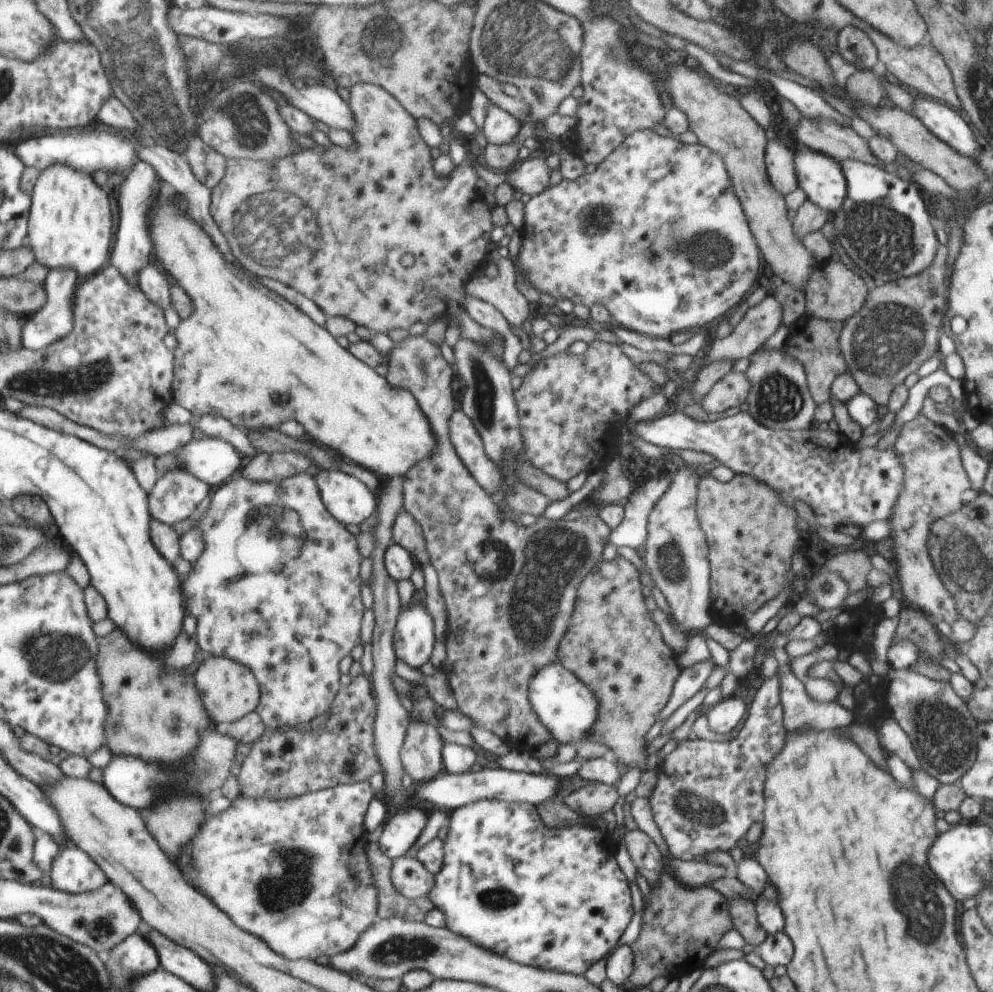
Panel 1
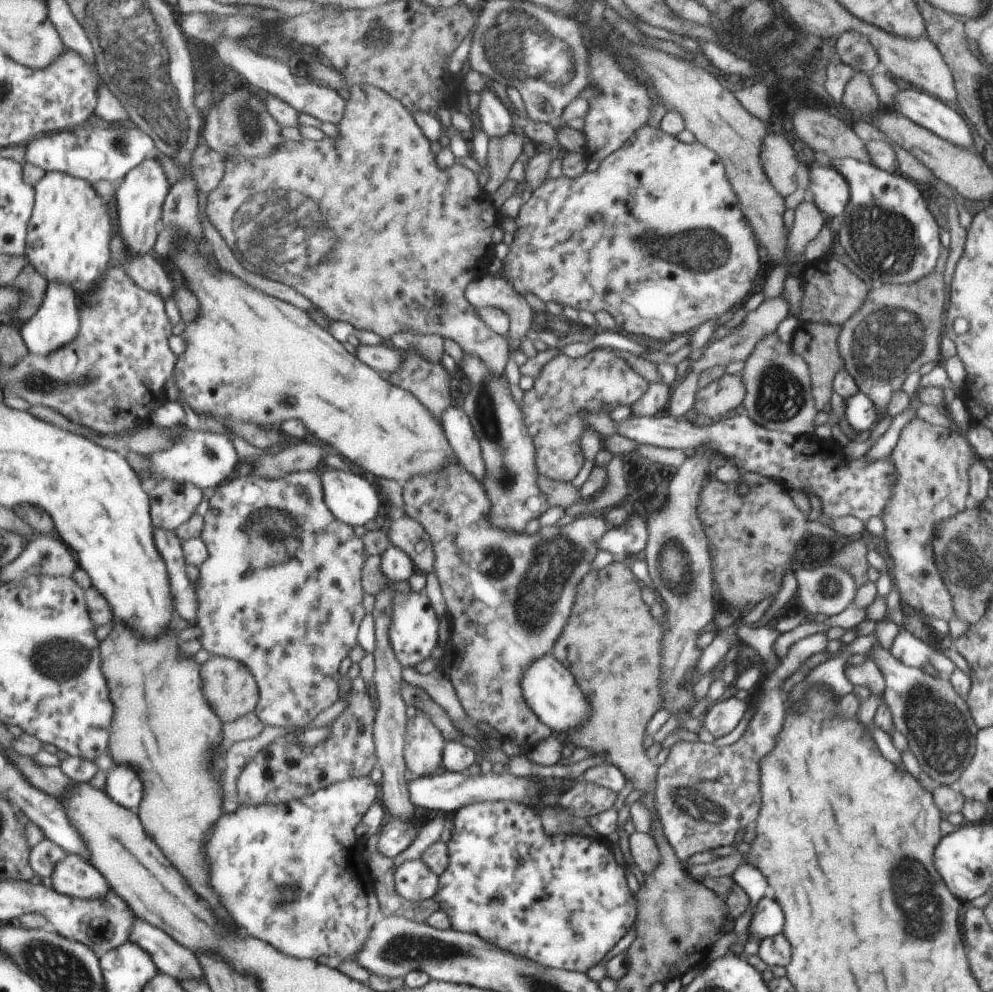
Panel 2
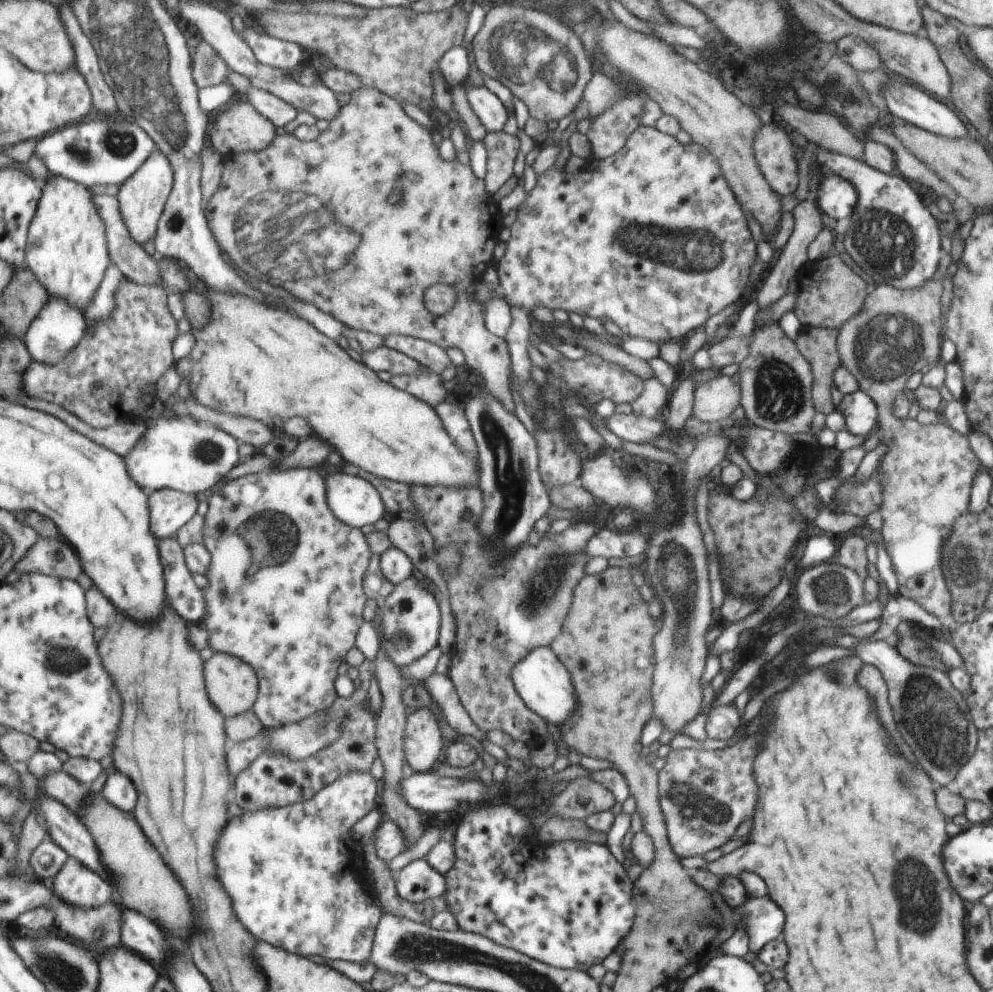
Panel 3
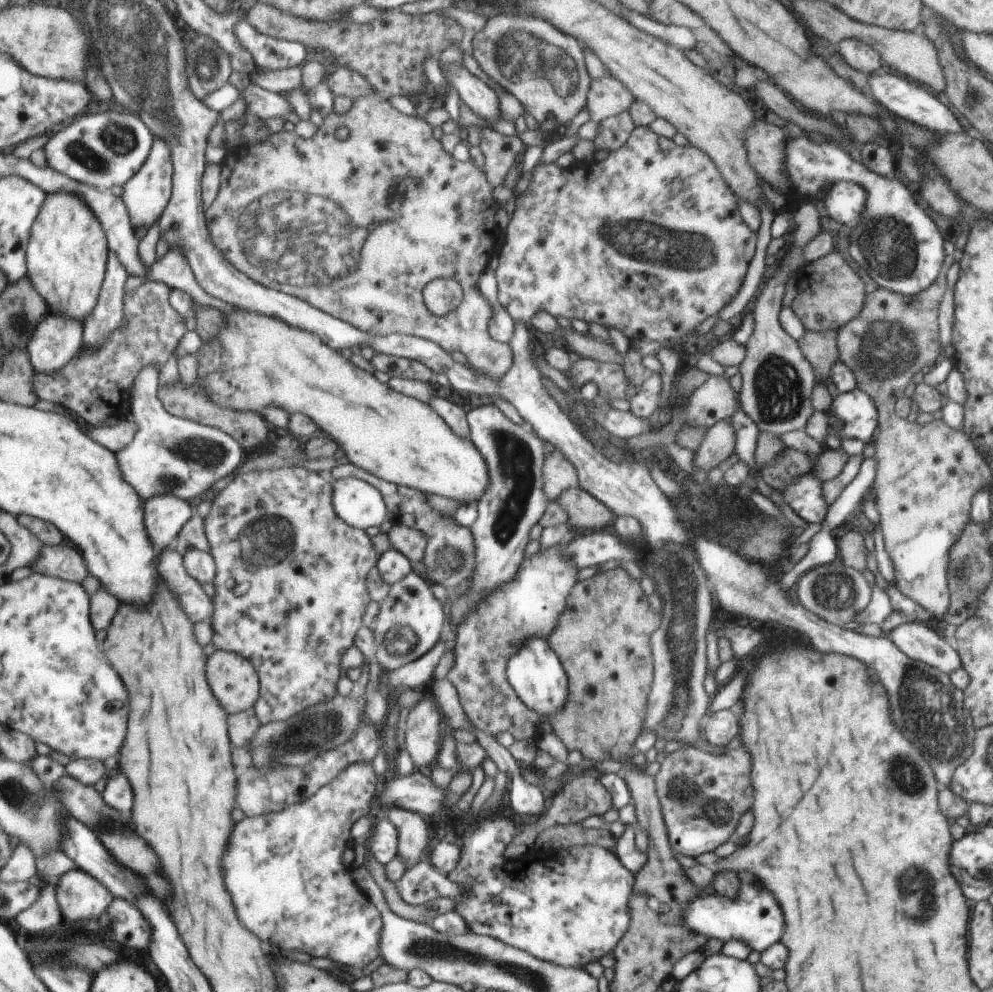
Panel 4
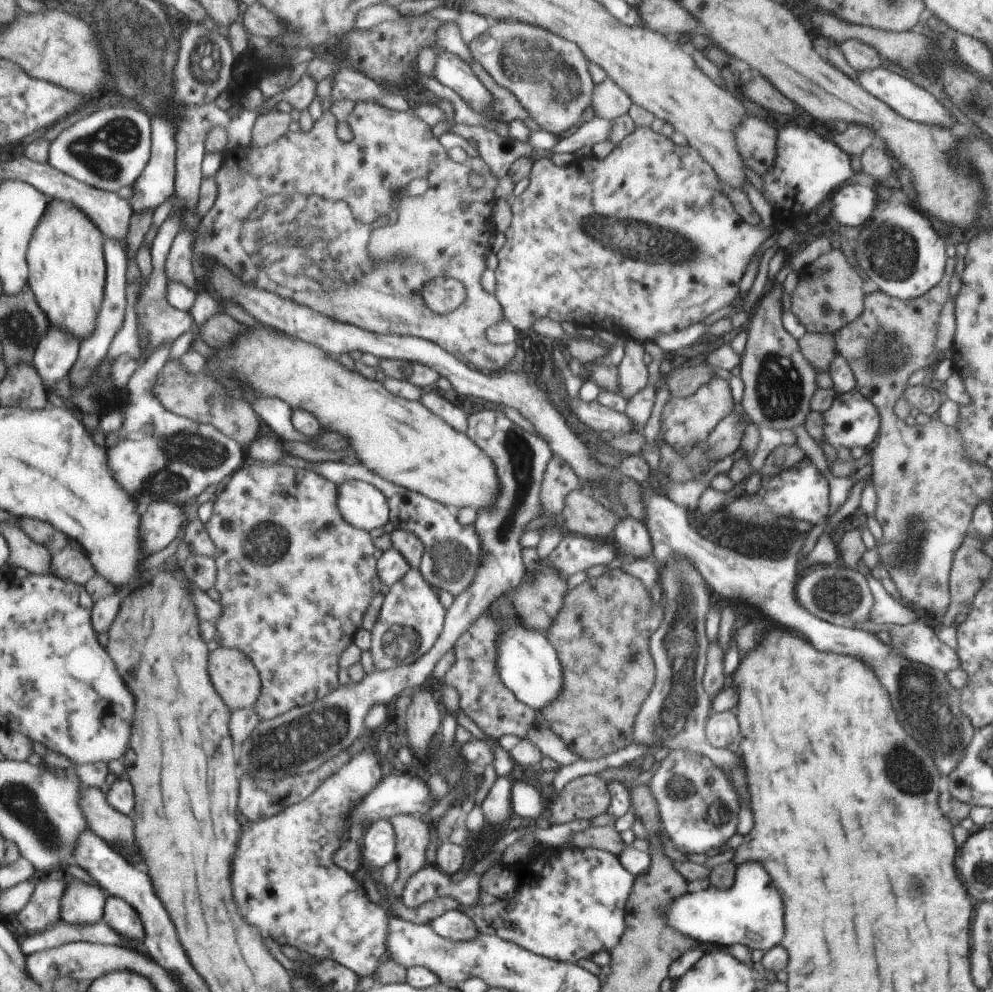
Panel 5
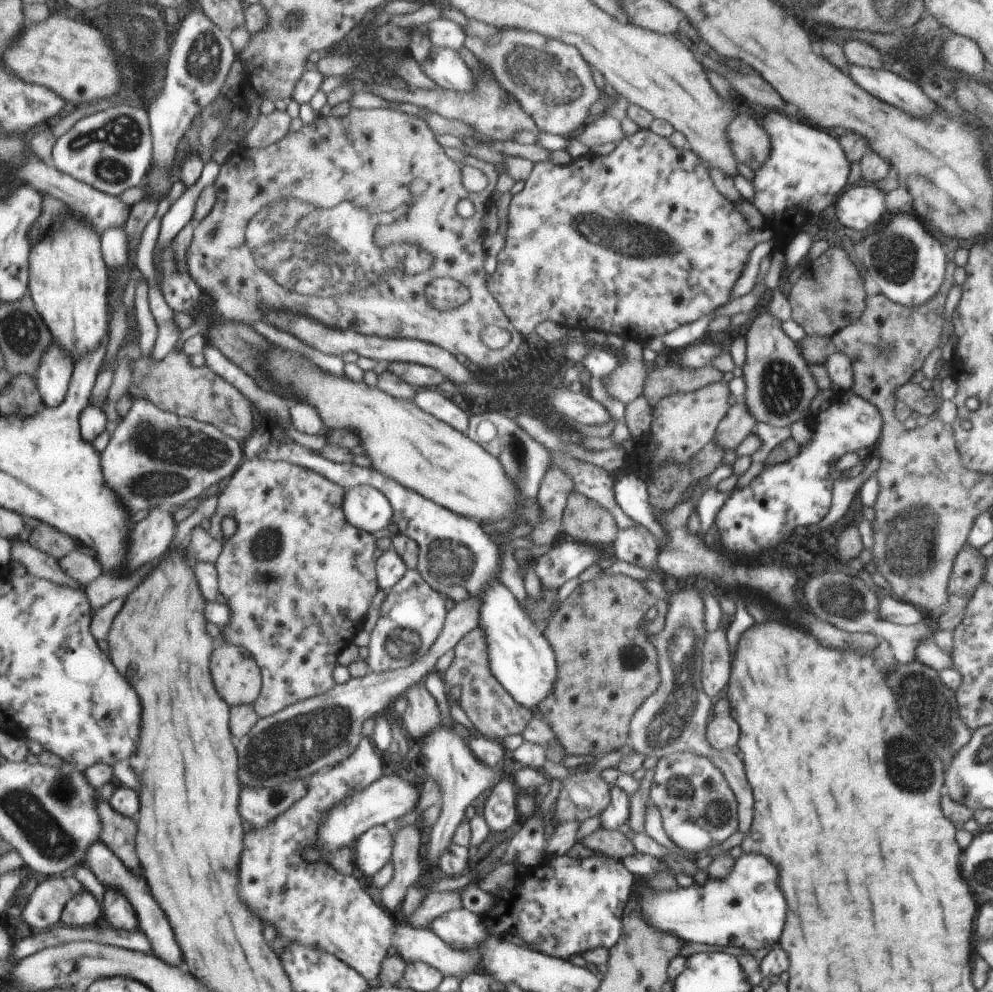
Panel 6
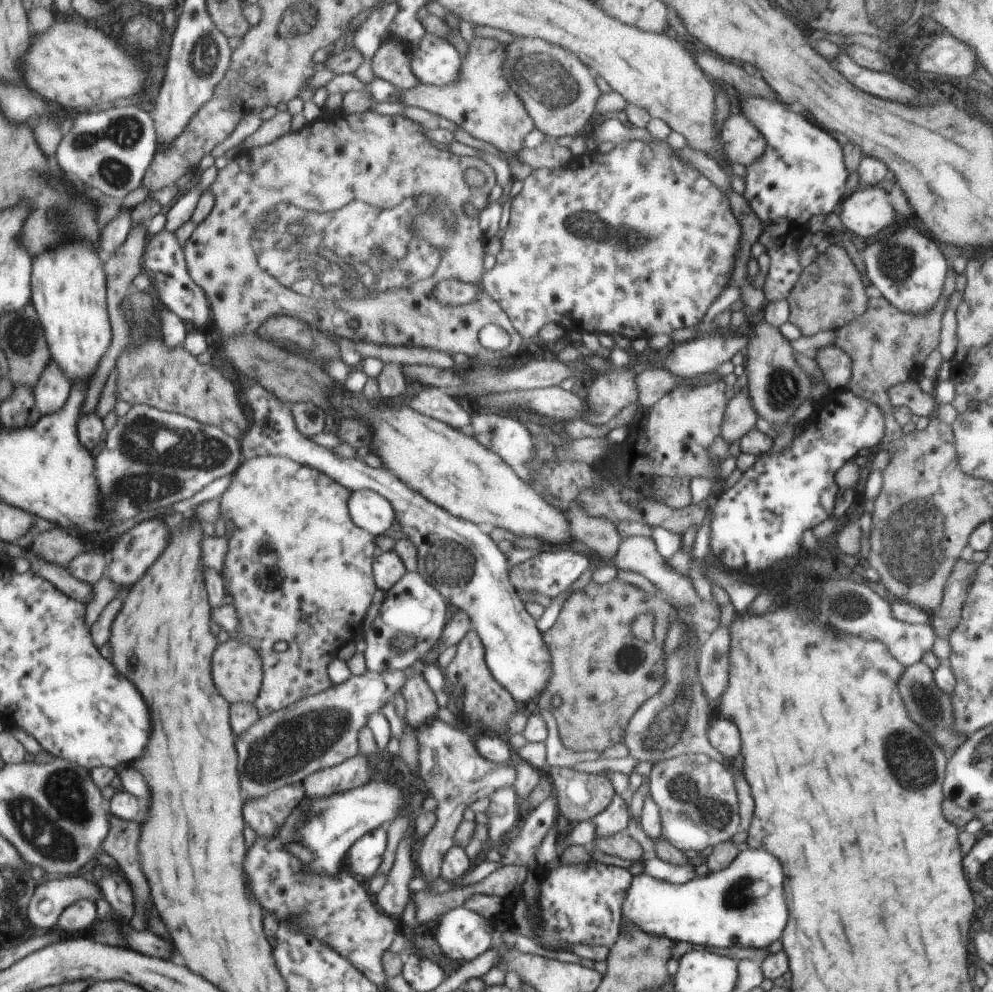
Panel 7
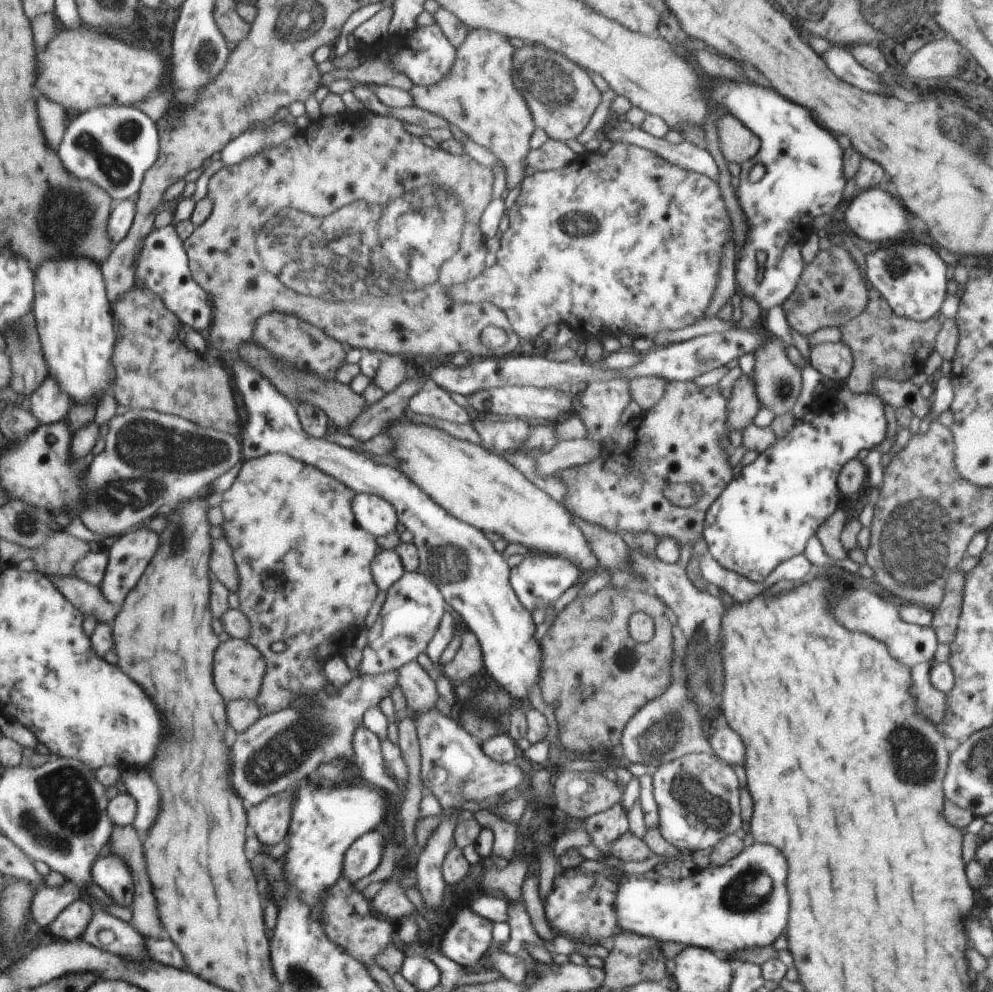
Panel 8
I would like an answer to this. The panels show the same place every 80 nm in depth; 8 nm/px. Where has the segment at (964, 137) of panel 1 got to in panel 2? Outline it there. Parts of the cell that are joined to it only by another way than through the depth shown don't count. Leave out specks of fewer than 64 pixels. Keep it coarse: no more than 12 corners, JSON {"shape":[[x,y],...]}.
{"shape":[[912,88],[895,111],[947,142],[971,148],[971,132],[947,104]]}

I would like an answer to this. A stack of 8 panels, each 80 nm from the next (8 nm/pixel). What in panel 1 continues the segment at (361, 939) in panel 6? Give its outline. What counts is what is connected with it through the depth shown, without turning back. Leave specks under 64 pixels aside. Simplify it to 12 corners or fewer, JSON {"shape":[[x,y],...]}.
{"shape":[[355,780],[241,796],[177,864],[292,961],[375,920]]}

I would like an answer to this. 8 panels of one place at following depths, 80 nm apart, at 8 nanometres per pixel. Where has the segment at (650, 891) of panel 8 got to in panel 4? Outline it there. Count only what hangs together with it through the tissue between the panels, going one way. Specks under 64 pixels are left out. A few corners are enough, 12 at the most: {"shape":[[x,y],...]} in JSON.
{"shape":[[750,872],[734,899],[713,894],[682,911],[688,929],[761,953],[783,914]]}

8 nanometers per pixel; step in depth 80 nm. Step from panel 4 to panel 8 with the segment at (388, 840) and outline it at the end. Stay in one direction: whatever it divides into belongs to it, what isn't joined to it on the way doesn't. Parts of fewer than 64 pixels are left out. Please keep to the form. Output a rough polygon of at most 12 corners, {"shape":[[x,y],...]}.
{"shape":[[373,830],[345,853],[344,877],[355,882],[379,864],[387,841]]}

